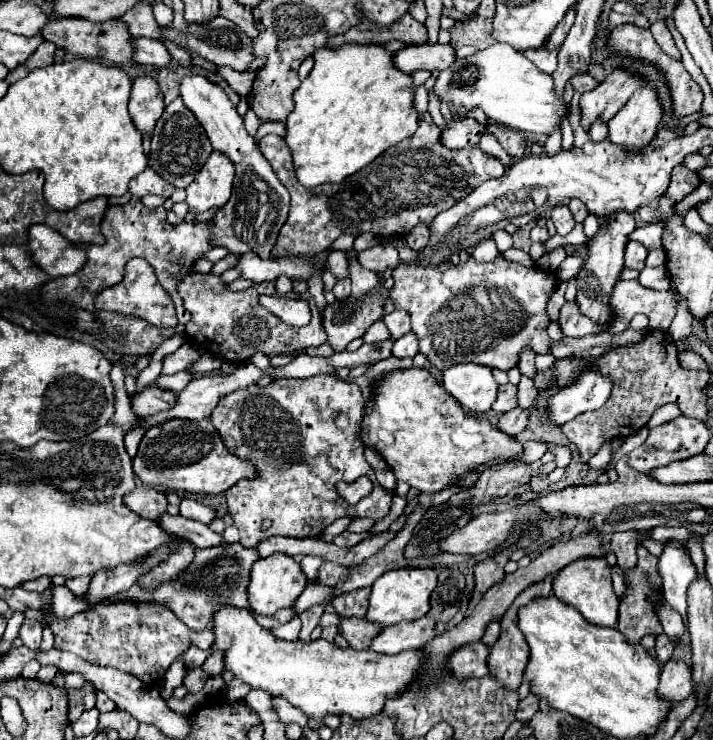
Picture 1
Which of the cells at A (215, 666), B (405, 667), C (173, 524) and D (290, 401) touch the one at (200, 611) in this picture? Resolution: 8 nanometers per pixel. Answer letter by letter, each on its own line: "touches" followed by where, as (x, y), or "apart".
A: apart
B: touches (223, 606)
C: touches (211, 546)
D: touches (245, 546)

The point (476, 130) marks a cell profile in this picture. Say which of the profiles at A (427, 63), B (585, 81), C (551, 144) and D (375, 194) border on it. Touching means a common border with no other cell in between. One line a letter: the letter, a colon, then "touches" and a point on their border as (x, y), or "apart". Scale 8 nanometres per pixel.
A: apart
B: apart
C: apart
D: touches (451, 148)

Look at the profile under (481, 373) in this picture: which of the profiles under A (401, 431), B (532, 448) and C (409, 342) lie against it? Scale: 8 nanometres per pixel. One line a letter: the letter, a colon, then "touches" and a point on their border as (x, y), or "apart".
A: touches (456, 400)
B: apart
C: apart

